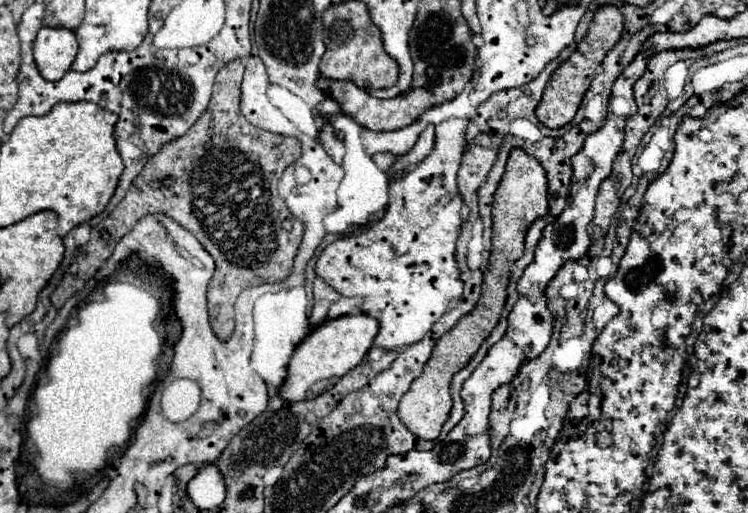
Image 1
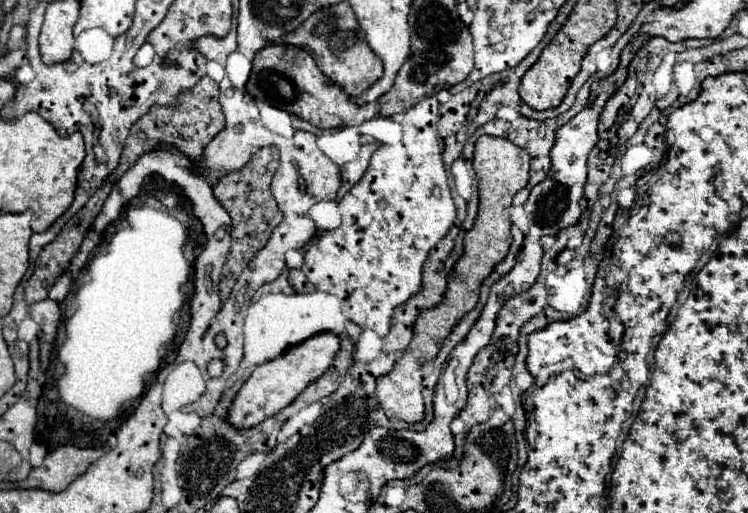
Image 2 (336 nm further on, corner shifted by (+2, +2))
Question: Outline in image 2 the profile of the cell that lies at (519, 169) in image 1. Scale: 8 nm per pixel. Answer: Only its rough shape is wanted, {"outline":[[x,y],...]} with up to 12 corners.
{"outline":[[478,137],[480,211],[438,307],[376,383],[386,417],[424,419],[422,365],[476,307],[508,255],[512,197],[530,155]]}

